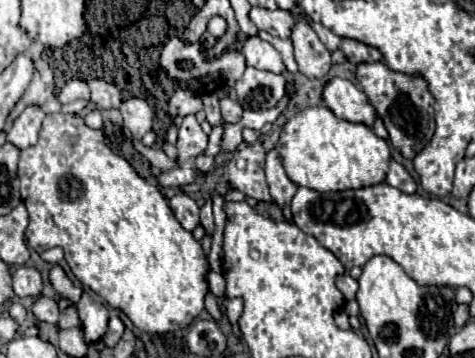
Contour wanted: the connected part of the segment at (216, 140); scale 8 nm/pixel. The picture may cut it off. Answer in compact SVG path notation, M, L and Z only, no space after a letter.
M224 122L212 126L212 131L209 135L210 144L208 144L206 154L218 154L222 150L222 136L224 136Z

